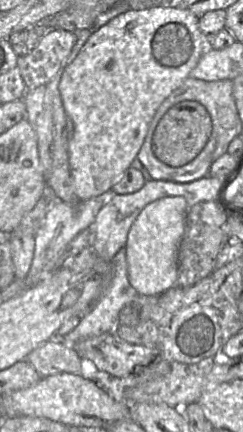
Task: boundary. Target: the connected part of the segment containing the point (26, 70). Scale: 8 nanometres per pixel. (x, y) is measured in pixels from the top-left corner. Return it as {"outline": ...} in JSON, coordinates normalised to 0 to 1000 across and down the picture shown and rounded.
{"outline":[[[193,67],[152,106],[78,132],[70,155],[111,208],[185,199],[280,132],[313,86],[255,67]]]}

